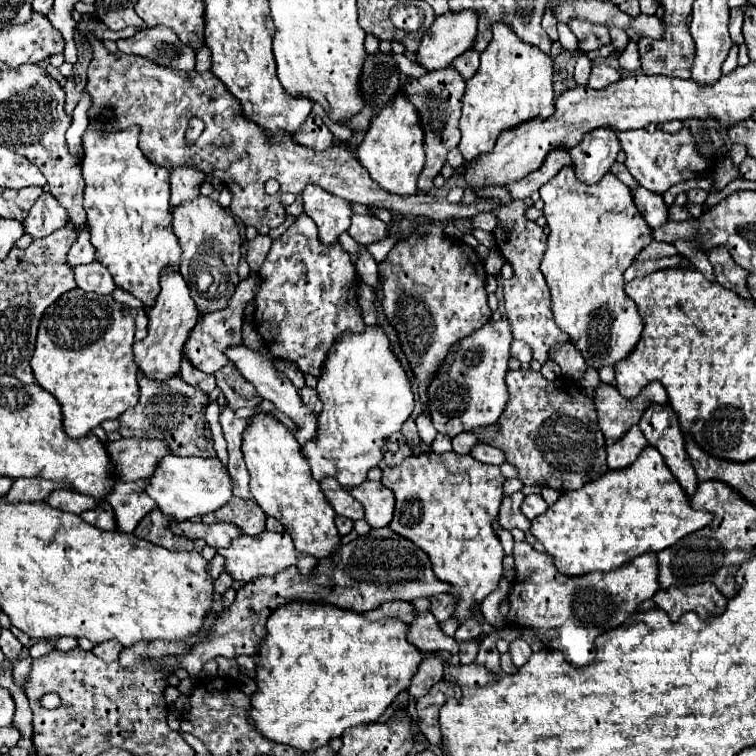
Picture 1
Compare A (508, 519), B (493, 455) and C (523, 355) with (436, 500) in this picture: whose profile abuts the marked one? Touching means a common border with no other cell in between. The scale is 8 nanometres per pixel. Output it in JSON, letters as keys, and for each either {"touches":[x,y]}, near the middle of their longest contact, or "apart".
{"A":{"touches":[499,506]},"B":{"touches":[481,462]},"C":"apart"}

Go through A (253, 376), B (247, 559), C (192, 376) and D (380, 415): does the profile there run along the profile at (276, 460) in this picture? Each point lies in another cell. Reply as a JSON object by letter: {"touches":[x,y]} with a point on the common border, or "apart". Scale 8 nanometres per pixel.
{"A":{"touches":[296,438]},"B":{"touches":[296,548]},"C":"apart","D":{"touches":[309,465]}}

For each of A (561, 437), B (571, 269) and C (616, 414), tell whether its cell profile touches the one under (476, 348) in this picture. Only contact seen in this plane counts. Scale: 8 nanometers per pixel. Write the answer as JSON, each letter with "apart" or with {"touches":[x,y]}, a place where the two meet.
{"A":{"touches":[504,407]},"B":"apart","C":"apart"}

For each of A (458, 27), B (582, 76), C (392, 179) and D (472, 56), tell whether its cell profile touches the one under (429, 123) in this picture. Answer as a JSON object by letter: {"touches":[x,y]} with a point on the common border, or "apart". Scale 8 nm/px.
{"A":{"touches":[440,69]},"B":"apart","C":{"touches":[421,127]},"D":{"touches":[458,72]}}

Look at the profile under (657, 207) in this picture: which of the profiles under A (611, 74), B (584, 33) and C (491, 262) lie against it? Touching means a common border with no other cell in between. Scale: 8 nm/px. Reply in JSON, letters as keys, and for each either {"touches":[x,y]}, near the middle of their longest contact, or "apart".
{"A":"apart","B":"apart","C":"apart"}

